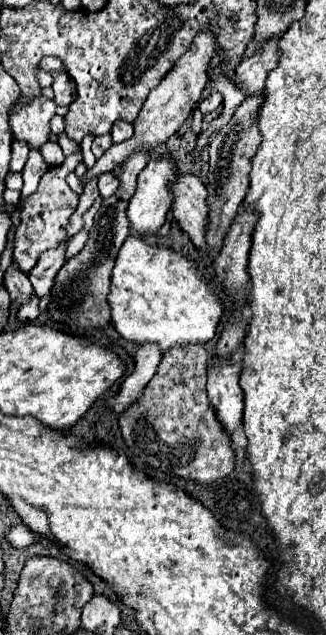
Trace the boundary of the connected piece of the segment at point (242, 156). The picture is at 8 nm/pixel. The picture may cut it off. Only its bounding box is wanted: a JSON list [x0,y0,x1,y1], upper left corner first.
[206,93,264,255]

